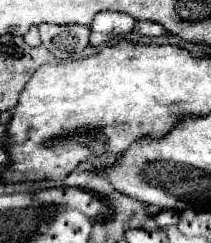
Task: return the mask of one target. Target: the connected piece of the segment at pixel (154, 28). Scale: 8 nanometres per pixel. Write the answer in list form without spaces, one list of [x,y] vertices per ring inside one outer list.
[[[136,21],[134,25],[134,31],[140,33],[140,35],[146,35],[146,37],[156,37],[156,35],[164,35],[166,29],[154,21]]]

